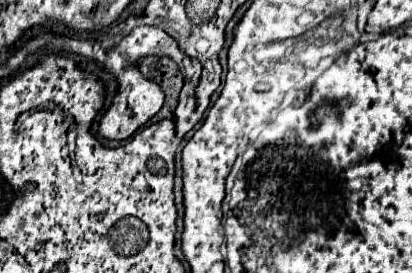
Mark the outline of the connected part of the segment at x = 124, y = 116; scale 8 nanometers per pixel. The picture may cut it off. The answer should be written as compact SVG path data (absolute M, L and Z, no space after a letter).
M137 68L137 74L123 74L117 78L119 83L119 92L117 92L117 114L105 114L101 118L101 124L99 124L99 132L109 138L109 140L127 140L135 134L137 128L141 128L145 122L149 122L161 108L163 108L163 102L165 102L165 96L163 96L163 90L157 88L157 84L153 80L143 77L141 72Z

